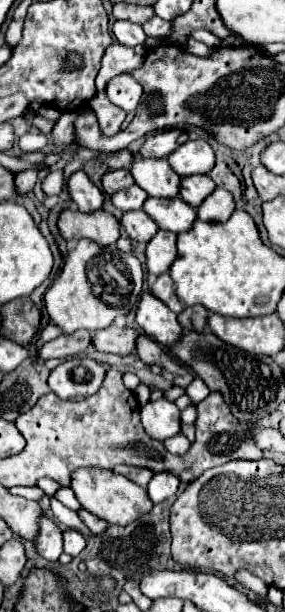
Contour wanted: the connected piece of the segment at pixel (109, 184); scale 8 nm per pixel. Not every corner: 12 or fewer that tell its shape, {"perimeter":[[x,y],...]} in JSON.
{"perimeter":[[128,169],[108,171],[102,177],[104,193],[112,195],[134,185]]}

